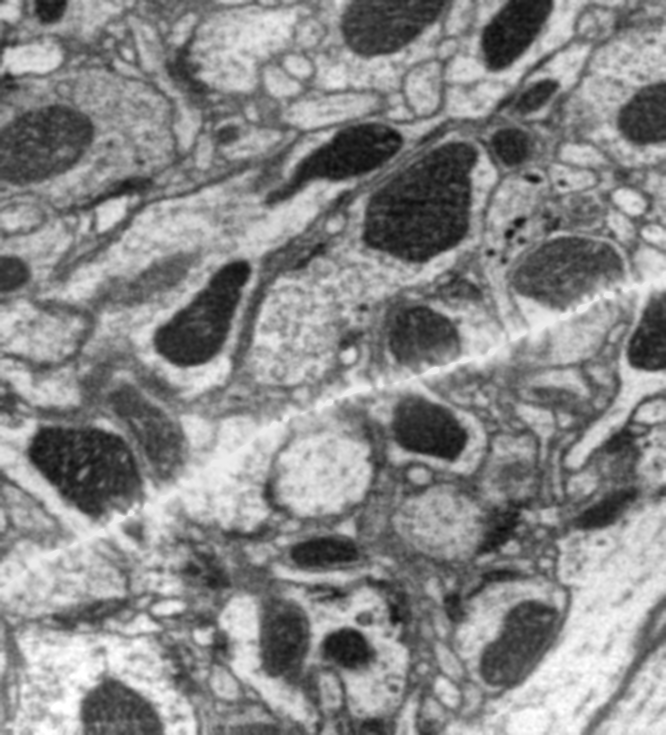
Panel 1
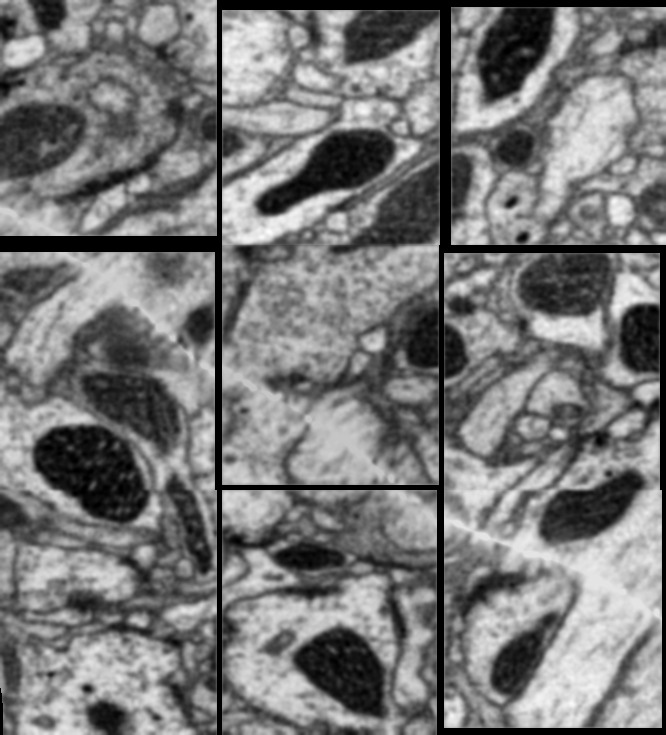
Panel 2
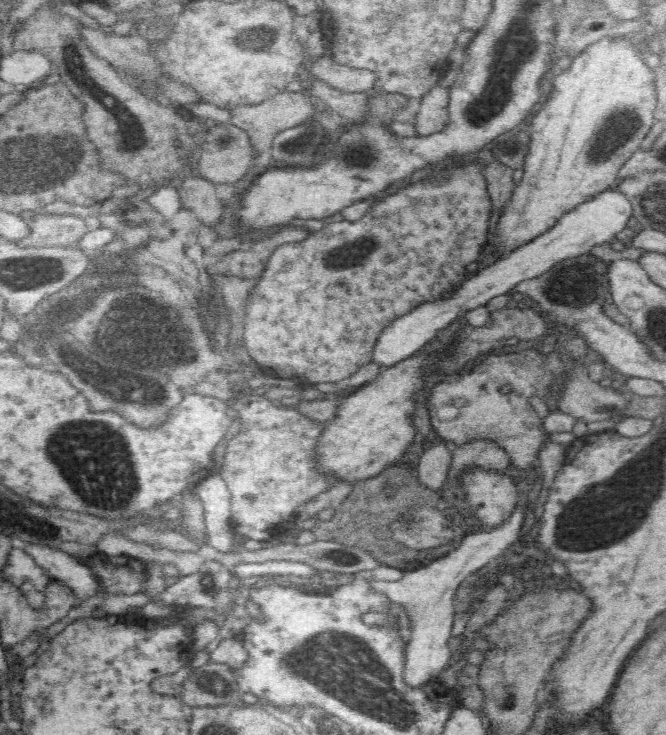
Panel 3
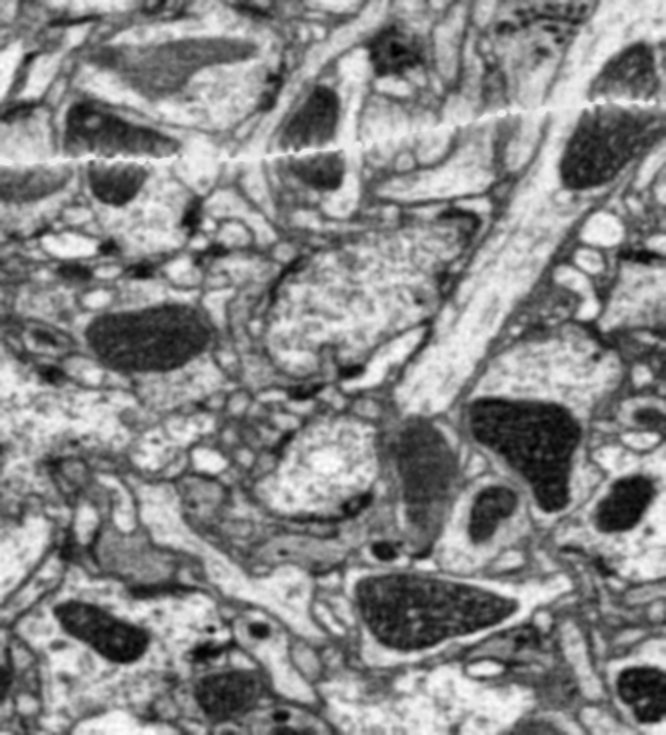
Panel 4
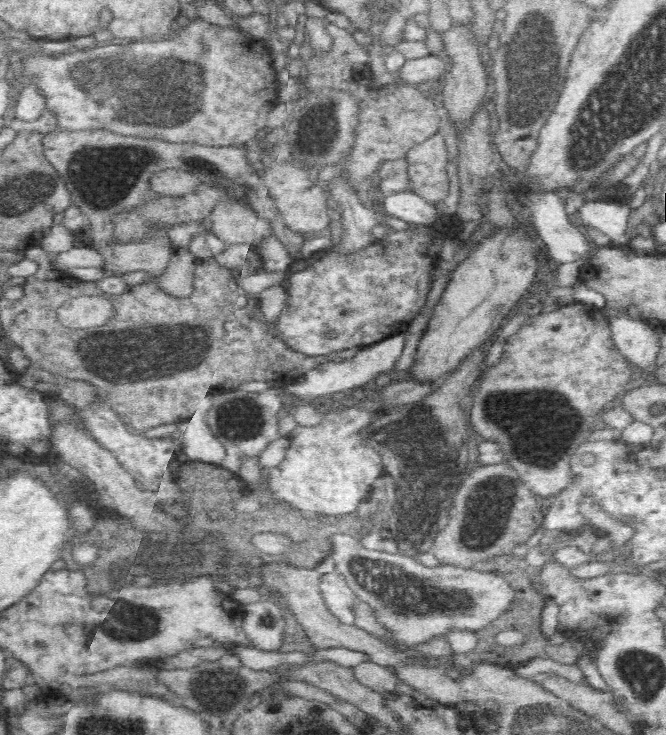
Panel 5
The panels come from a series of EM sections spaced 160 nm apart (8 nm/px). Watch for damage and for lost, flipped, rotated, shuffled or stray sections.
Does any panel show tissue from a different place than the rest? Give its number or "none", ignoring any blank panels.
none

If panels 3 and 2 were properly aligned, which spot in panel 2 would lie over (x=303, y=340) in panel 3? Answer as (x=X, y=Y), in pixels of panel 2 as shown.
(x=293, y=332)

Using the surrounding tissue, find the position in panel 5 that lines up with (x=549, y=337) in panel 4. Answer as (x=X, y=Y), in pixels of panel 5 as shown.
(x=547, y=325)

